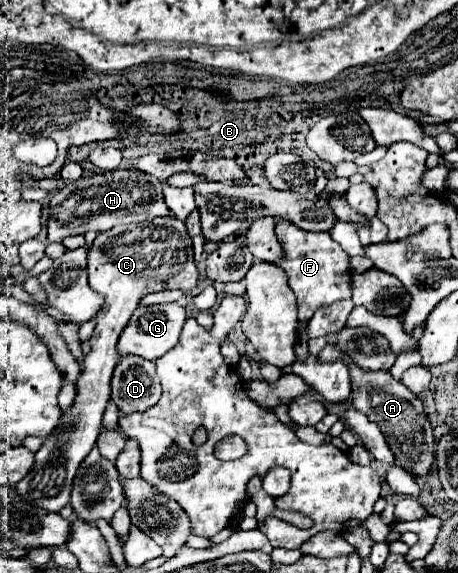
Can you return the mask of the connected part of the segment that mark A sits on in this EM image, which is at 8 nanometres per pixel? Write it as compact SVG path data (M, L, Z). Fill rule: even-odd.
M326 344L324 350L318 356L320 362L344 362L350 370L350 380L352 380L352 404L356 410L360 410L362 414L368 416L368 420L372 420L374 424L378 424L378 428L384 432L384 436L388 436L388 444L392 444L392 452L396 452L396 464L402 466L406 470L406 466L412 468L412 472L416 476L428 476L430 474L430 466L432 466L432 454L434 454L434 438L432 438L432 428L428 418L424 416L424 404L420 402L418 396L414 396L404 384L400 384L396 378L392 378L390 372L384 370L364 370L360 368L346 352L342 352L336 344Z

